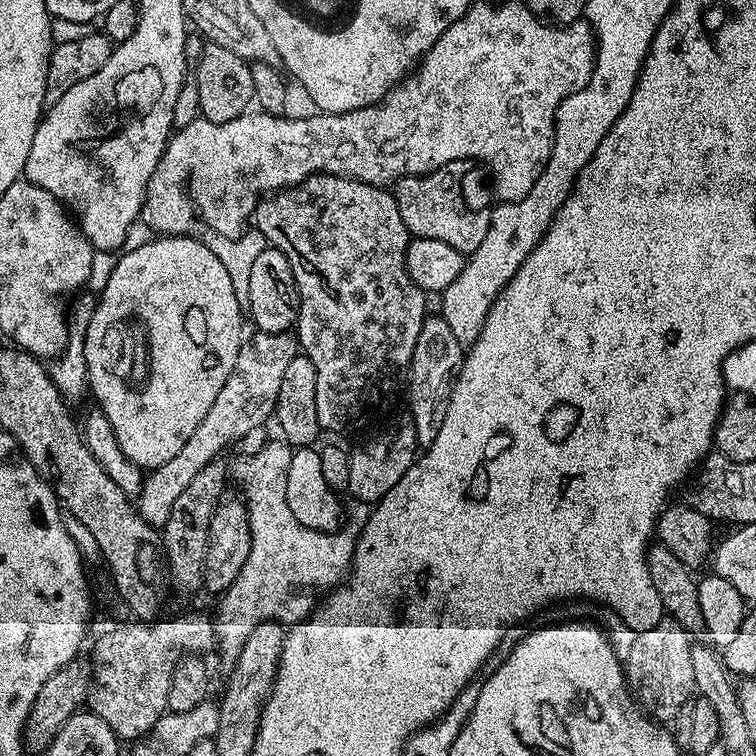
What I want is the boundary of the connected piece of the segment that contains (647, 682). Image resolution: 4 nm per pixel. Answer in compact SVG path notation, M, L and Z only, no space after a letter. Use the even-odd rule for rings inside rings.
M665 622L654 626L654 630L636 634L630 658L623 661L624 674L633 697L653 717L675 717L693 699L696 684L691 661L692 645L690 633L675 622Z

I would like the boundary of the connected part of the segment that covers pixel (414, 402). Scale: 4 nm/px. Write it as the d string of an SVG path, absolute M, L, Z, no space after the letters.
M429 314L424 317L418 342L414 342L414 358L408 368L406 381L407 415L412 421L416 443L421 449L427 450L432 445L434 438L438 438L438 430L442 430L442 422L446 422L446 406L450 402L452 385L456 382L456 373L464 364L465 355L465 345L454 338L443 316Z

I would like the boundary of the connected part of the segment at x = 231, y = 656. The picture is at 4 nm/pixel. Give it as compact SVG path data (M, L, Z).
M275 439L230 468L231 479L237 480L244 491L242 499L248 508L252 545L246 566L242 566L238 578L219 597L220 605L214 611L218 656L228 666L242 654L246 638L254 634L258 625L279 622L291 626L312 615L322 594L331 592L349 575L361 526L368 521L369 505L352 502L346 508L347 523L335 534L302 526L290 514L290 506L286 506L286 470L293 449L283 439Z

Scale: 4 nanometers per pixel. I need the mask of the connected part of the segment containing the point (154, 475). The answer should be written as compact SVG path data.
M291 331L270 334L256 332L245 339L238 350L238 359L234 362L234 370L230 370L230 378L218 390L218 398L214 398L214 406L198 422L198 430L190 434L190 439L170 462L162 462L162 466L151 469L147 473L138 497L138 511L147 524L162 526L172 517L174 502L178 502L182 490L210 461L223 457L224 451L231 444L239 442L243 436L251 434L255 428L263 426L275 413L278 390L282 386L290 362L298 354L298 341Z

